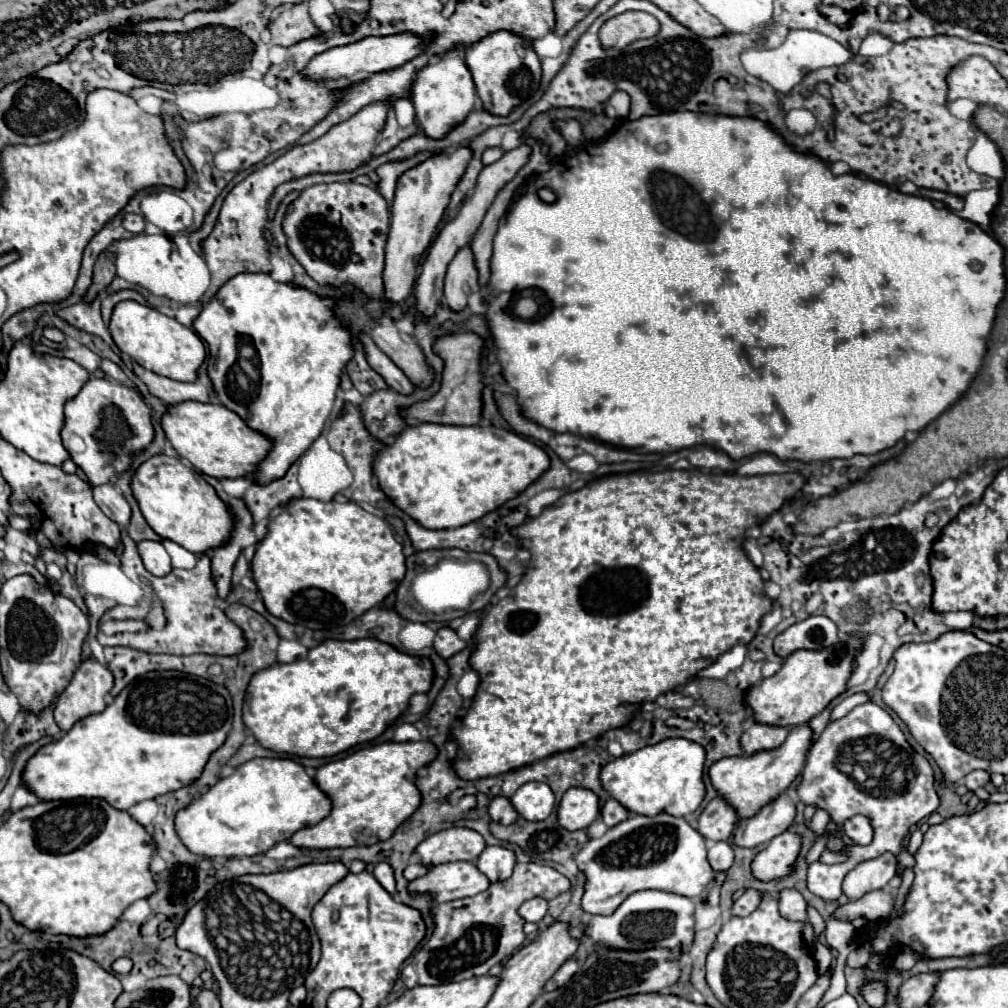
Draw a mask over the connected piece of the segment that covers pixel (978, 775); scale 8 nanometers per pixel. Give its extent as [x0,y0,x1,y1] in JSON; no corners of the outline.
[964,770,990,792]

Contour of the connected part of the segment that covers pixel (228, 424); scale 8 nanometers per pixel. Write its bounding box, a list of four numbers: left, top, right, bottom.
[162,402,274,480]

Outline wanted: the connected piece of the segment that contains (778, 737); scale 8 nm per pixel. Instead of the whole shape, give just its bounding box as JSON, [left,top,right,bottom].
[740,722,788,756]

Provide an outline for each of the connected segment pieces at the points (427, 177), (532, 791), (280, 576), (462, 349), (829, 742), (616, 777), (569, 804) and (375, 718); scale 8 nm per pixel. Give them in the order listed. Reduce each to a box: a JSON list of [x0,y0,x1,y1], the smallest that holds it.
[[382,148,472,304],[510,782,556,822],[252,498,406,630],[404,332,486,426],[796,700,940,900],[600,738,704,818],[556,790,600,830],[244,638,434,758]]

